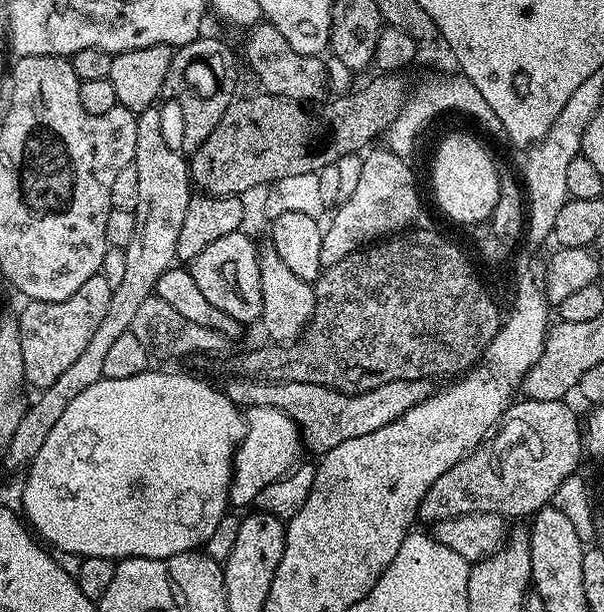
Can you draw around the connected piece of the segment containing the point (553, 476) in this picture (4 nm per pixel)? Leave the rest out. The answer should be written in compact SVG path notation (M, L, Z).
M522 398L514 402L505 410L499 426L488 436L487 441L451 465L451 469L447 469L447 473L443 473L443 477L439 477L439 481L427 489L427 497L421 502L420 518L433 525L438 520L475 513L529 517L552 504L555 489L559 489L561 482L580 468L577 466L581 463L581 451L583 455L583 431L579 423L577 427L576 413L567 404L559 399L535 401Z

